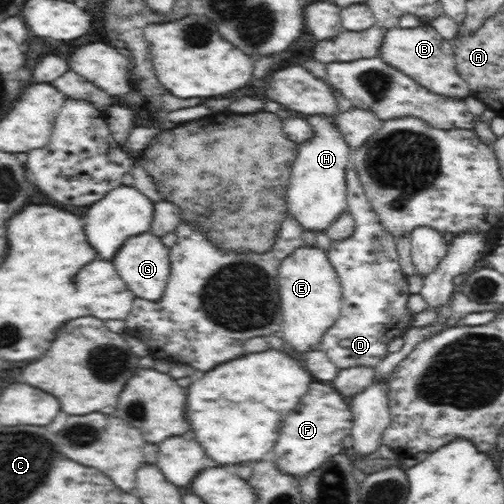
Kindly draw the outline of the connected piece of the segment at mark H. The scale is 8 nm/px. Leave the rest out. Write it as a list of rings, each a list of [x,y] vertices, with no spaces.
[[[307,116],[306,122],[313,130],[313,135],[302,142],[296,142],[298,153],[290,173],[290,182],[286,185],[287,212],[293,214],[307,230],[327,230],[342,213],[347,210],[346,170],[351,166],[351,153],[354,148],[348,145],[342,129],[332,121],[333,116]]]

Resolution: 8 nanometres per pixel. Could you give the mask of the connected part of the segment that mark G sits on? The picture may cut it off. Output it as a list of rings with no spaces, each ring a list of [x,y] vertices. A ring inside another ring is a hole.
[[[152,231],[130,237],[122,244],[112,261],[124,284],[134,296],[148,301],[160,300],[171,270],[170,248],[162,242],[162,237]]]

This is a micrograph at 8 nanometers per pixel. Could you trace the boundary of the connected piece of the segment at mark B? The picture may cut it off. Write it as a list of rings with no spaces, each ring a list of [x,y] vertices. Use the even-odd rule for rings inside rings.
[[[430,24],[418,28],[394,27],[384,34],[384,42],[378,47],[380,47],[380,57],[386,63],[396,70],[401,70],[431,92],[461,99],[470,96],[470,88],[460,77],[455,66],[453,39],[443,38]]]

